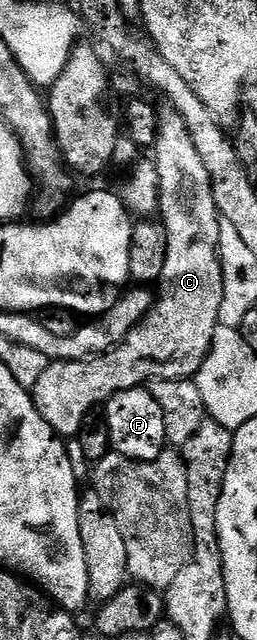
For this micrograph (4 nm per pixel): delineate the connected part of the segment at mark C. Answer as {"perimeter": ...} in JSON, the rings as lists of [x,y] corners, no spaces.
{"perimeter":[[[168,105],[160,108],[157,140],[153,143],[151,154],[151,161],[159,173],[159,219],[167,229],[167,262],[159,284],[161,295],[159,291],[159,298],[154,302],[153,308],[146,313],[139,325],[129,330],[127,337],[114,351],[94,355],[83,361],[59,359],[50,362],[43,377],[35,381],[31,388],[33,404],[37,406],[47,425],[51,425],[53,432],[62,437],[80,436],[81,426],[92,413],[93,407],[100,408],[108,403],[115,393],[132,387],[145,387],[156,379],[193,379],[208,356],[212,337],[221,322],[219,309],[223,309],[225,286],[219,250],[219,229],[223,220],[217,212],[215,197],[211,193],[211,177],[195,150],[191,133],[187,133],[187,121],[183,121],[183,117],[179,117],[179,113]]]}

